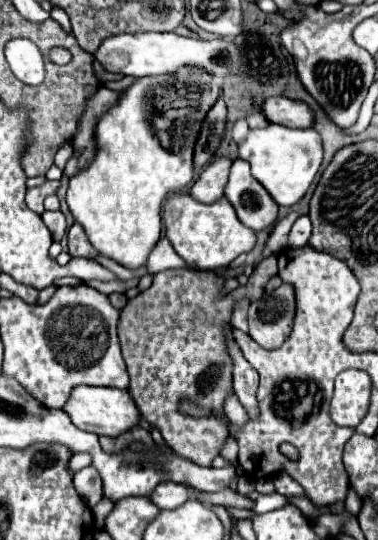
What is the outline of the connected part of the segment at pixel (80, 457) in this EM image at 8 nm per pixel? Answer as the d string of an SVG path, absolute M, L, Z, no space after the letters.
M84 452L74 454L74 456L72 456L72 460L70 460L70 468L72 468L74 472L78 472L78 470L82 470L82 468L90 466L90 464L92 464L92 456L90 456L90 454L84 454Z

